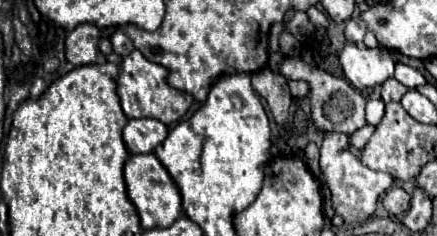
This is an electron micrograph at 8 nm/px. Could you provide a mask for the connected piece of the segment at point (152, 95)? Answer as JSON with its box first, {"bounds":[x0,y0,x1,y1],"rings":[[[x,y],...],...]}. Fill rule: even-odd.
{"bounds":[117,50,193,126],"rings":[[[133,50],[121,64],[121,74],[117,80],[117,92],[121,98],[121,106],[127,118],[157,118],[169,126],[181,120],[193,103],[193,98],[188,93],[173,88],[165,82],[165,68],[149,62],[139,50]]]}

